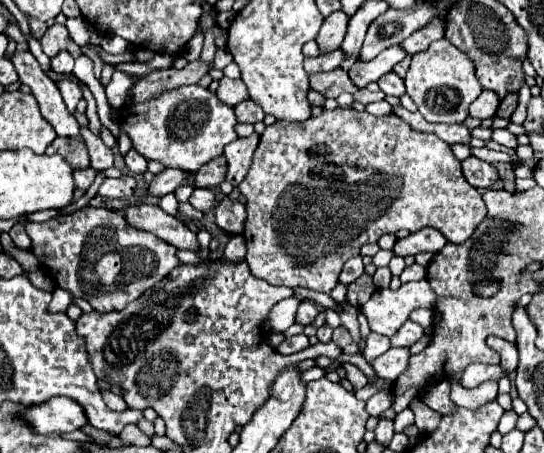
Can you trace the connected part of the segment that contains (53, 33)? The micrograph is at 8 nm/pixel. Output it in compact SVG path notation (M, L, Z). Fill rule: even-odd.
M58 23L48 27L44 37L40 39L40 45L42 45L42 51L48 57L54 57L58 51L70 51L74 57L82 55L80 47L70 39L70 33L68 33L66 25L58 25Z

